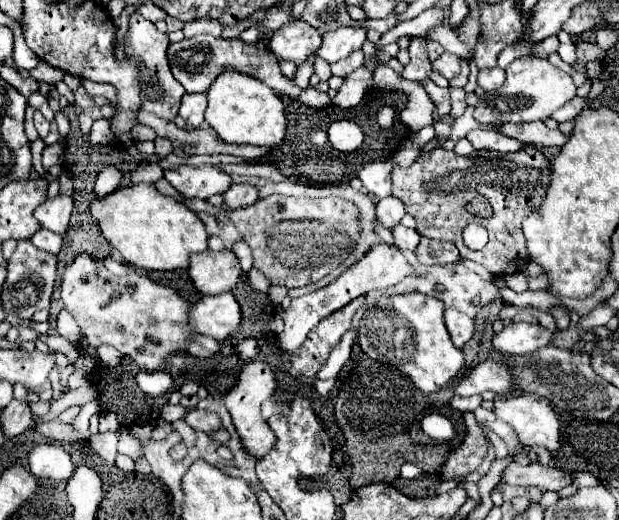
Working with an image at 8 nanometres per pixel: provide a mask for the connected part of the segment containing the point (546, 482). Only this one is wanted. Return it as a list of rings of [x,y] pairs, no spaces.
[[[514,461],[504,469],[502,479],[508,485],[526,485],[526,487],[534,485],[534,487],[548,489],[548,491],[560,491],[572,483],[570,475],[566,475],[560,469],[544,467],[538,463],[522,466]]]

